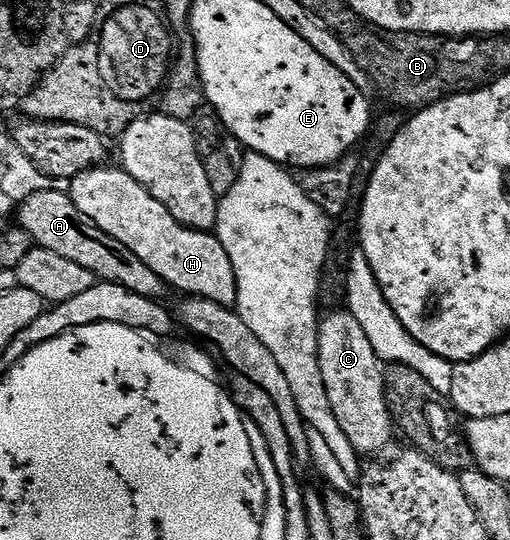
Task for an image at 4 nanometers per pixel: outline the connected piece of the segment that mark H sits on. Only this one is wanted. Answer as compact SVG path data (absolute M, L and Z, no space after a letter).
M94 167L71 178L72 186L67 194L71 197L74 207L78 207L78 211L82 211L86 219L90 219L102 231L106 231L106 235L118 239L122 247L134 251L134 255L138 255L138 259L142 259L142 263L146 263L146 267L150 267L150 271L154 271L154 275L158 275L165 286L173 285L188 297L201 297L219 305L235 306L238 283L234 279L234 267L230 263L230 255L226 255L226 247L222 247L215 232L204 232L184 226L123 167L108 168Z

